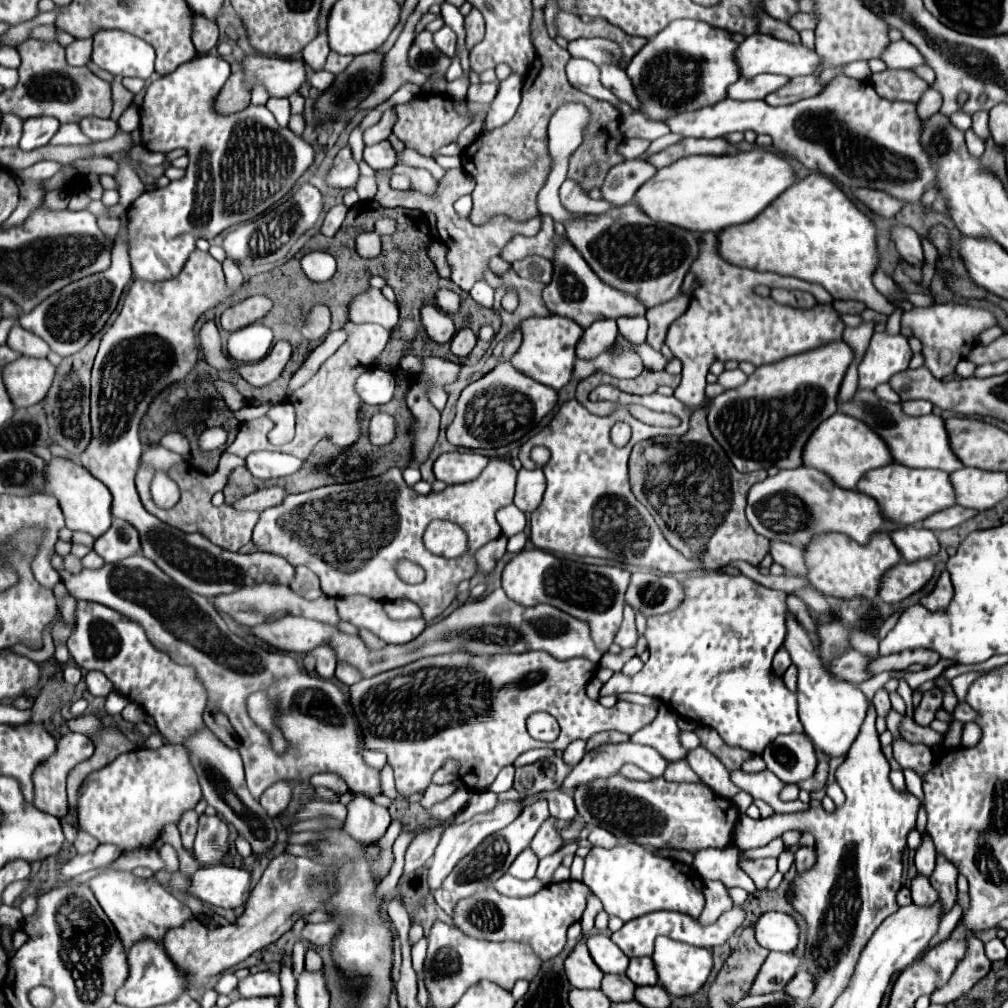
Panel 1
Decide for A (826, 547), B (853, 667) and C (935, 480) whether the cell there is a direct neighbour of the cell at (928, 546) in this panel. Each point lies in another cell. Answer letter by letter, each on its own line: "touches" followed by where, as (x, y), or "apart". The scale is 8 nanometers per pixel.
A: touches (895, 546)
B: apart
C: touches (909, 525)

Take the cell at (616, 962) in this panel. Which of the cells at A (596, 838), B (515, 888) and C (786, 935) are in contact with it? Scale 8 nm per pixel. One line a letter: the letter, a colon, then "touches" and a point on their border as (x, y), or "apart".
A: apart
B: apart
C: apart

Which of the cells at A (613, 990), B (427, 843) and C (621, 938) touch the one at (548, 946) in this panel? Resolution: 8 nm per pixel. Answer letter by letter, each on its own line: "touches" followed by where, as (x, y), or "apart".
A: apart
B: apart
C: apart

